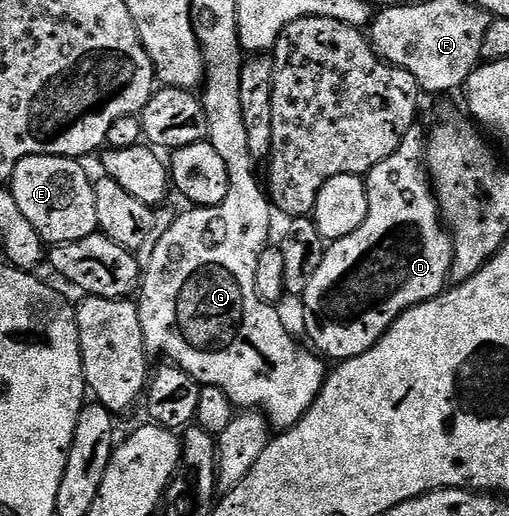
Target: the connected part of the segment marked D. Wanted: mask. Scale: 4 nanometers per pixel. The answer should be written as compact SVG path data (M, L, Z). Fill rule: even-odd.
M413 128L402 144L382 164L375 166L366 176L368 211L362 228L339 238L324 251L322 264L310 280L310 288L302 295L304 302L304 330L311 345L325 359L343 360L362 356L388 329L400 314L443 294L452 273L452 235L448 233L440 216L440 205L432 192L432 183L424 165L425 131Z

